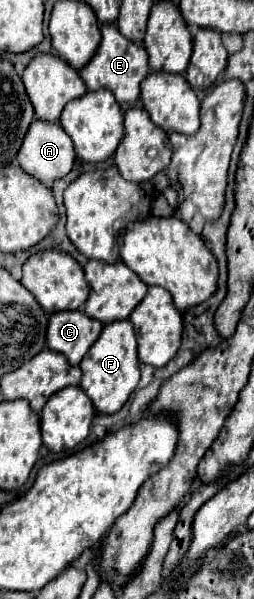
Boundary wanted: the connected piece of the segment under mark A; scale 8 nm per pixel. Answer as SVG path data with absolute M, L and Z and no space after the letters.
M35 120L31 124L31 130L27 132L27 138L23 140L23 146L21 146L19 154L17 154L17 162L27 174L37 178L39 182L43 182L43 184L53 182L53 180L63 178L65 174L71 172L71 168L75 164L73 142L57 122L39 122L39 120Z

